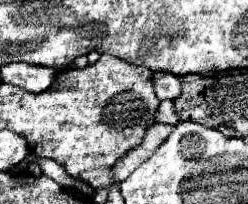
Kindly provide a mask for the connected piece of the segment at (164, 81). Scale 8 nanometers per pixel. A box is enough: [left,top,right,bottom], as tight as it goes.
[152,72,182,100]

